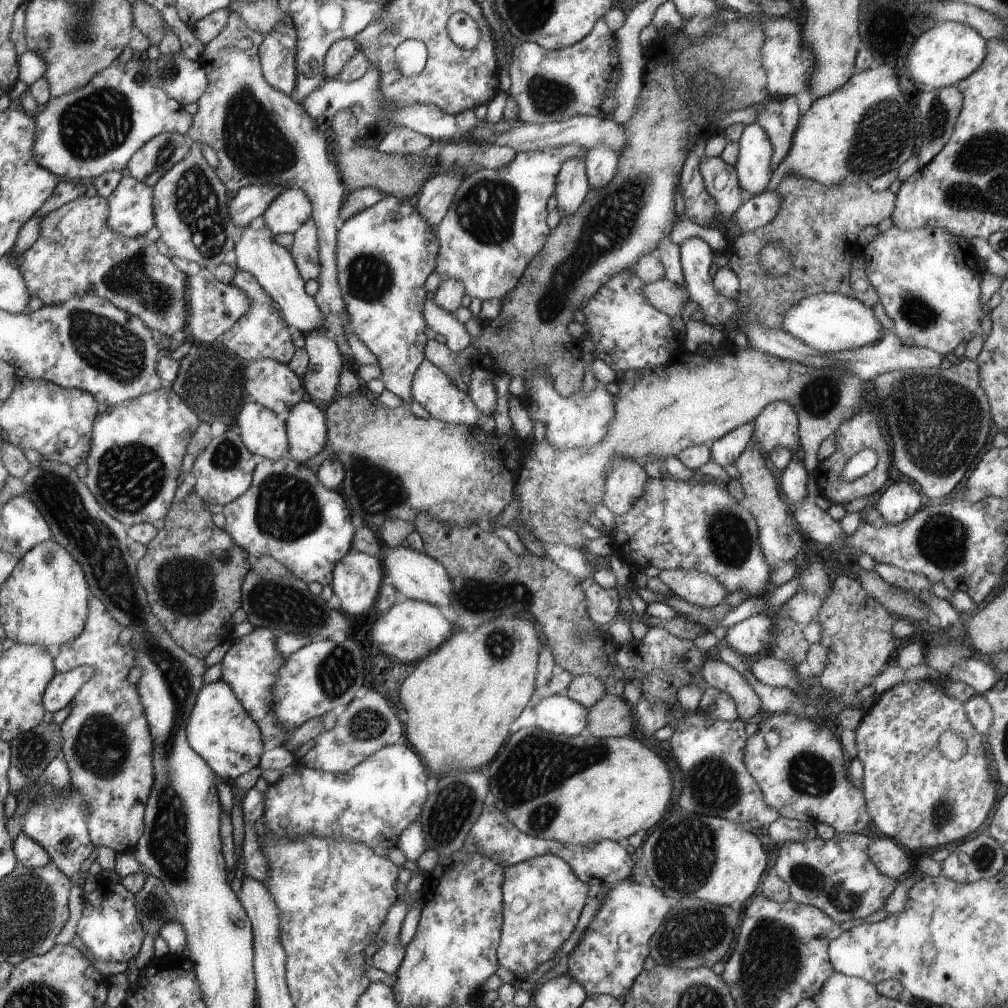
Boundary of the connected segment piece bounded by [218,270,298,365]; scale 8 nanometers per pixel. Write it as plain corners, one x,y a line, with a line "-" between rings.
236,270
232,282
251,298
251,309
240,320
237,320
235,326
227,330
218,342
222,342
226,350
233,352
241,360
272,359
287,365
295,356
298,348
292,343
291,329
280,314
280,310
274,306
271,295
260,286
255,275
249,272

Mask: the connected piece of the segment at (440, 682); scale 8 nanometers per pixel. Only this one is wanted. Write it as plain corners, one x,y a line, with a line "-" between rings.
516,616
498,617
474,630
456,631
435,652
414,665
412,674
400,688
400,700
408,714
408,744
433,774
479,770
500,752
508,740
508,726
534,695
534,678
540,652
540,638
536,626

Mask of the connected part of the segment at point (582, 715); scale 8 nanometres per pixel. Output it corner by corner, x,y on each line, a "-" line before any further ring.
552,694
537,702
534,712
536,726
553,735
575,737
586,733
589,725
589,709
565,694

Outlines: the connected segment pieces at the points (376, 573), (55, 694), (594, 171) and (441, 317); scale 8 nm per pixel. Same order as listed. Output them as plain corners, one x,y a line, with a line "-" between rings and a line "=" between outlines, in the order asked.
352,550
334,568
334,580
331,582
334,594
340,598
340,610
345,615
362,616
370,608
374,608
376,596
382,582
382,562
378,557
=
80,665
71,671
55,674
54,680
46,688
44,693
44,706
48,712
70,705
76,693
94,676
95,668
92,665
=
605,145
587,150
586,169
591,190
597,191
607,185
618,170
619,154
=
427,298
425,318
436,333
446,336
445,345
452,352
461,353
474,340
464,324
456,319
456,312
444,310
433,298

